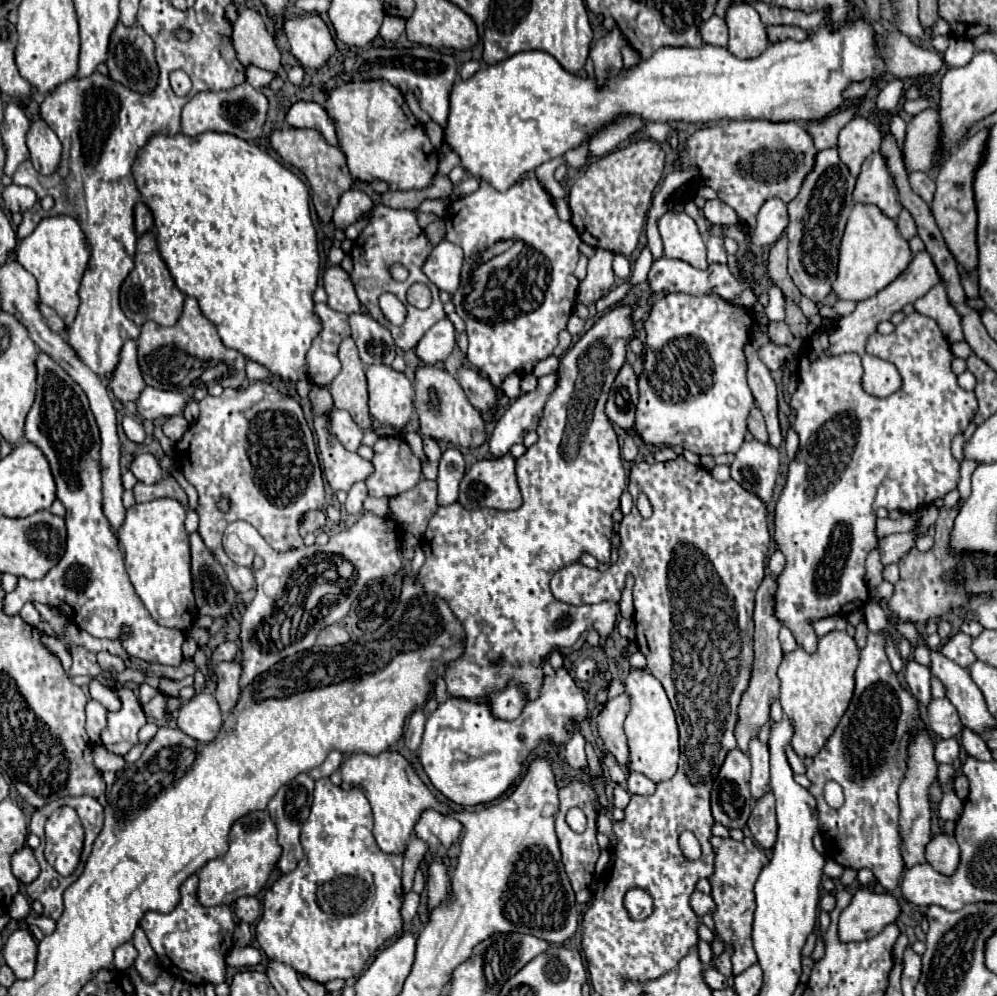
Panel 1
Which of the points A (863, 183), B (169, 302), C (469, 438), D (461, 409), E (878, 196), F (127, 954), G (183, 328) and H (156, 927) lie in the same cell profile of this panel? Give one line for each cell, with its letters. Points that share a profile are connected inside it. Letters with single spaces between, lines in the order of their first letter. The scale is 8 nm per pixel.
A E
B
C D
F
G
H

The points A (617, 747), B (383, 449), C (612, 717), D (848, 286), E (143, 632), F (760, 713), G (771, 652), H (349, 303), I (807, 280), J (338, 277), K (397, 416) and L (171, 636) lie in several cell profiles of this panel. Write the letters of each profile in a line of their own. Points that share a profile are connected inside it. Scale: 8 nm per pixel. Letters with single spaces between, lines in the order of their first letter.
A C
B
D
E L
F G
H J
I
K

